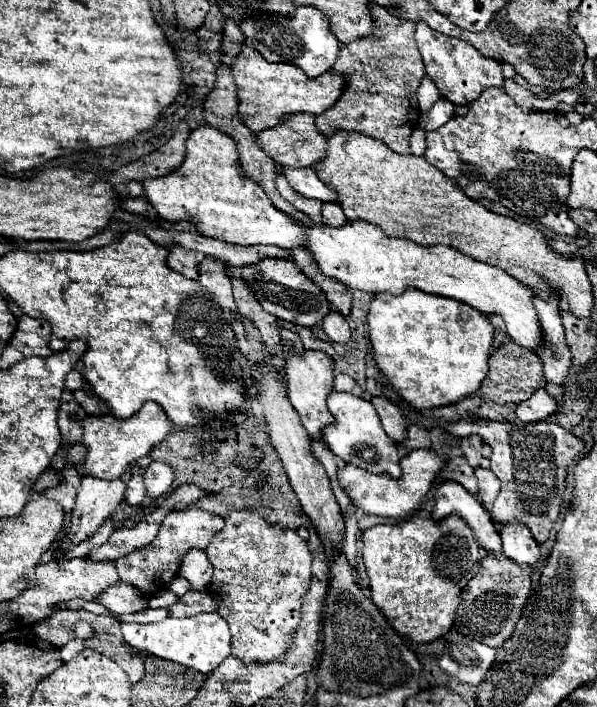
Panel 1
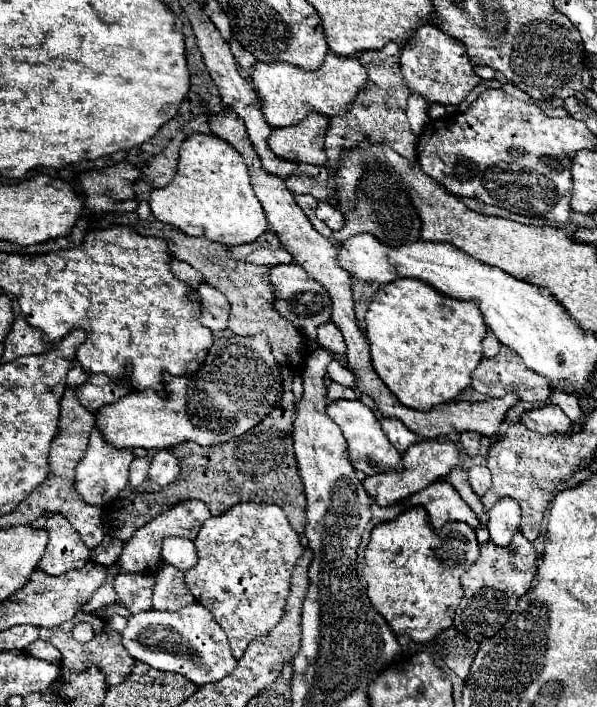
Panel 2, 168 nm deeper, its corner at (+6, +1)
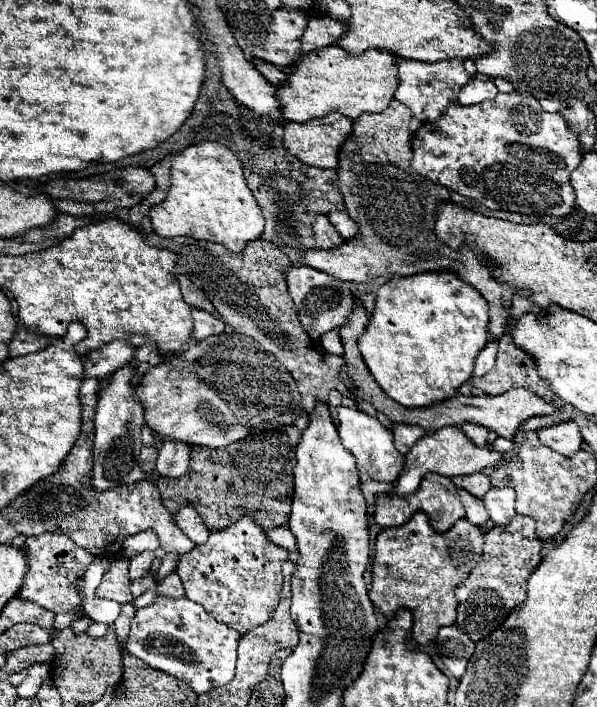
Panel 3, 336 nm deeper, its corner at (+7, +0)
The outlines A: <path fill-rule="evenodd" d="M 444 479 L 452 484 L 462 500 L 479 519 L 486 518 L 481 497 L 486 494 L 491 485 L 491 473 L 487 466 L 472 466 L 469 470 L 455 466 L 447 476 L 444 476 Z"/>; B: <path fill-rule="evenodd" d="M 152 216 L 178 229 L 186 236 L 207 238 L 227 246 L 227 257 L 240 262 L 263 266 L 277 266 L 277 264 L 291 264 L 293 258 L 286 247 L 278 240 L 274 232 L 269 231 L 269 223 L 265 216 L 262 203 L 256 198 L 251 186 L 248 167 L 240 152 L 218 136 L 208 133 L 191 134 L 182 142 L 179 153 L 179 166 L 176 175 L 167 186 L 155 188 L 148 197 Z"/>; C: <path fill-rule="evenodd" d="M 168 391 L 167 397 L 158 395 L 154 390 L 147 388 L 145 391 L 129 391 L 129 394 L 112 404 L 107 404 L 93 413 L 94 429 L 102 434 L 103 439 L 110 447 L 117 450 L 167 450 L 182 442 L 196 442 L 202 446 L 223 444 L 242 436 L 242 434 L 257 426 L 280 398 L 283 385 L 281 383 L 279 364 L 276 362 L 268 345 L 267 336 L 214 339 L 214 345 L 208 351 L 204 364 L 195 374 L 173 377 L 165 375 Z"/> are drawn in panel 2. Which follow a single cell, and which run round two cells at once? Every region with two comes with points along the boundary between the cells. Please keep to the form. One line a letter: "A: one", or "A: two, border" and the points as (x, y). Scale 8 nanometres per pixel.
A: two, border (467, 470), (466, 474), (471, 489), (480, 497)
B: two, border (268, 231), (251, 243), (234, 245), (229, 249)
C: one

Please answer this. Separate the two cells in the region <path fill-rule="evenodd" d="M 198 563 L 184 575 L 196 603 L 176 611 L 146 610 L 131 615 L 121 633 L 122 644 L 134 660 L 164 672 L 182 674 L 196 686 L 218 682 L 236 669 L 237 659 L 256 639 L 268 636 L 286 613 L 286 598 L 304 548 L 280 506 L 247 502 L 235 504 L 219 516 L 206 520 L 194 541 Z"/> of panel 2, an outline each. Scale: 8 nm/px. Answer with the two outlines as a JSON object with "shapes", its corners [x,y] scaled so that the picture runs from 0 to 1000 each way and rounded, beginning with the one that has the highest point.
{"shapes":[[[[425,710],[394,713],[367,730],[352,731],[338,741],[325,771],[332,796],[310,810],[308,823],[328,853],[352,863],[375,891],[392,932],[402,932],[422,907],[449,900],[477,871],[489,813],[511,777],[469,716]]],[[[327,853],[295,864],[251,861],[219,870],[213,877],[214,884],[203,895],[204,911],[224,934],[243,936],[261,948],[305,953],[313,962],[325,965],[328,970],[342,970],[372,962],[395,946],[397,932],[392,932],[382,901],[352,863],[342,860],[338,854]]]]}

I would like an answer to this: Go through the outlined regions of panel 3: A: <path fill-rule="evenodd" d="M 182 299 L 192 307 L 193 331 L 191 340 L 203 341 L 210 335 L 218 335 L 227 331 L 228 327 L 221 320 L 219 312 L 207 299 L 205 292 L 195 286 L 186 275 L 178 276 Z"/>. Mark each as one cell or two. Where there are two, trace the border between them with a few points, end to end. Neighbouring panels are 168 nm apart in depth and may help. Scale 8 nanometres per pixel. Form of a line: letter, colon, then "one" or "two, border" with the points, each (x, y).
A: two, border (192, 308), (204, 310), (220, 320)

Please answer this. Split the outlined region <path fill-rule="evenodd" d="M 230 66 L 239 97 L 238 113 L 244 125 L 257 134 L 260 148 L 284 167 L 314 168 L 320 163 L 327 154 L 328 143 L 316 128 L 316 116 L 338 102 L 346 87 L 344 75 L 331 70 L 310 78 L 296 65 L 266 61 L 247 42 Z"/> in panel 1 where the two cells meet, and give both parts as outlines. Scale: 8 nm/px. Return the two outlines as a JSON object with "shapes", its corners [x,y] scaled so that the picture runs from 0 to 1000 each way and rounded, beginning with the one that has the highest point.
{"shapes":[[[[414,59],[405,62],[402,78],[385,86],[385,93],[400,137],[399,160],[409,177],[427,190],[462,180],[496,160],[526,164],[543,160],[566,144],[580,123],[576,106],[564,100],[548,100],[534,109],[519,110],[496,92],[446,86]]],[[[496,160],[482,164],[462,180],[430,188],[432,205],[466,233],[526,238],[538,225],[543,225],[549,211],[548,195],[529,181],[528,170],[529,164],[516,160]]]]}

